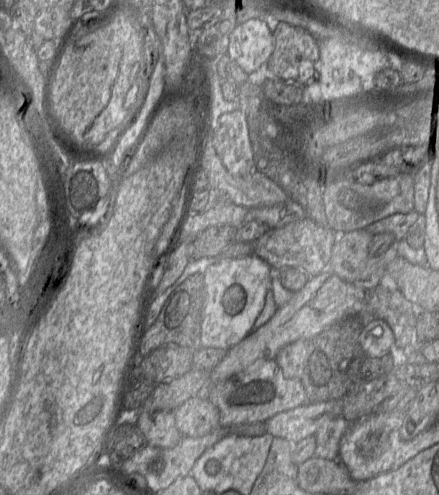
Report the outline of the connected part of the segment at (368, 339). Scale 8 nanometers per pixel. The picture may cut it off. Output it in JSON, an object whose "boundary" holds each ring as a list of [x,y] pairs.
{"boundary":[[[378,318],[368,319],[360,342],[369,357],[381,357],[397,349],[392,329],[384,320]]]}

